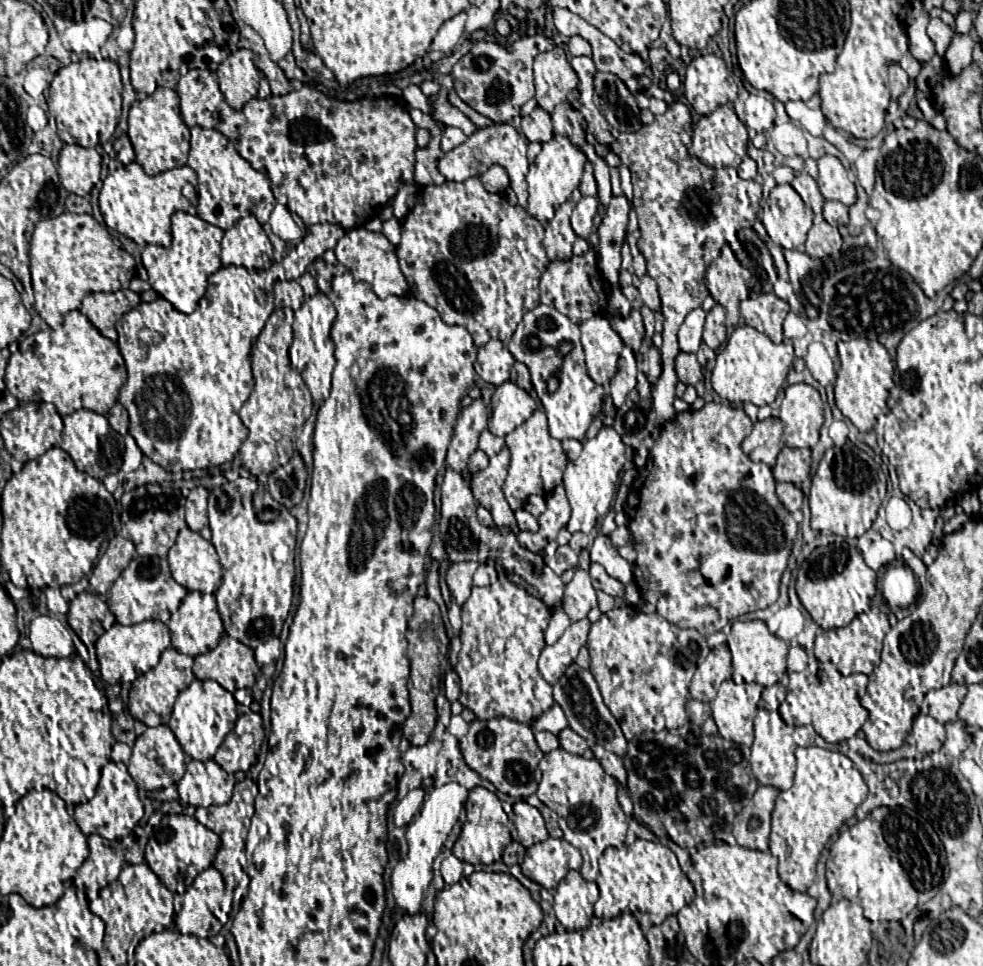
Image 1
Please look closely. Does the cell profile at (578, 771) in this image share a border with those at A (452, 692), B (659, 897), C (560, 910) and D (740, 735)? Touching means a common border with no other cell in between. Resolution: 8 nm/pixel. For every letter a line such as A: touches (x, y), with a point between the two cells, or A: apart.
A: apart
B: touches (610, 846)
C: touches (581, 875)
D: apart

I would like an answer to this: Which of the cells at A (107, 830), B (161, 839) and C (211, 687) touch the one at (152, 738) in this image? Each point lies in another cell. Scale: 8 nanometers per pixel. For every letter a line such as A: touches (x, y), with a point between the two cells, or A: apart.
A: touches (133, 779)
B: apart
C: touches (177, 740)

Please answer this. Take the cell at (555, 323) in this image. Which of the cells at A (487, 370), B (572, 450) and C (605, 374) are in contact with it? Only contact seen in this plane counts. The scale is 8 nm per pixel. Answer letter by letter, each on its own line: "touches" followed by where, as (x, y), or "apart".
A: touches (510, 352)
B: touches (573, 439)
C: touches (593, 380)

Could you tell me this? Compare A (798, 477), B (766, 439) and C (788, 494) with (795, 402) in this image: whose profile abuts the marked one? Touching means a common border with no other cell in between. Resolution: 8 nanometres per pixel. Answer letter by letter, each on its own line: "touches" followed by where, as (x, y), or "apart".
A: touches (796, 447)
B: touches (782, 431)
C: apart

